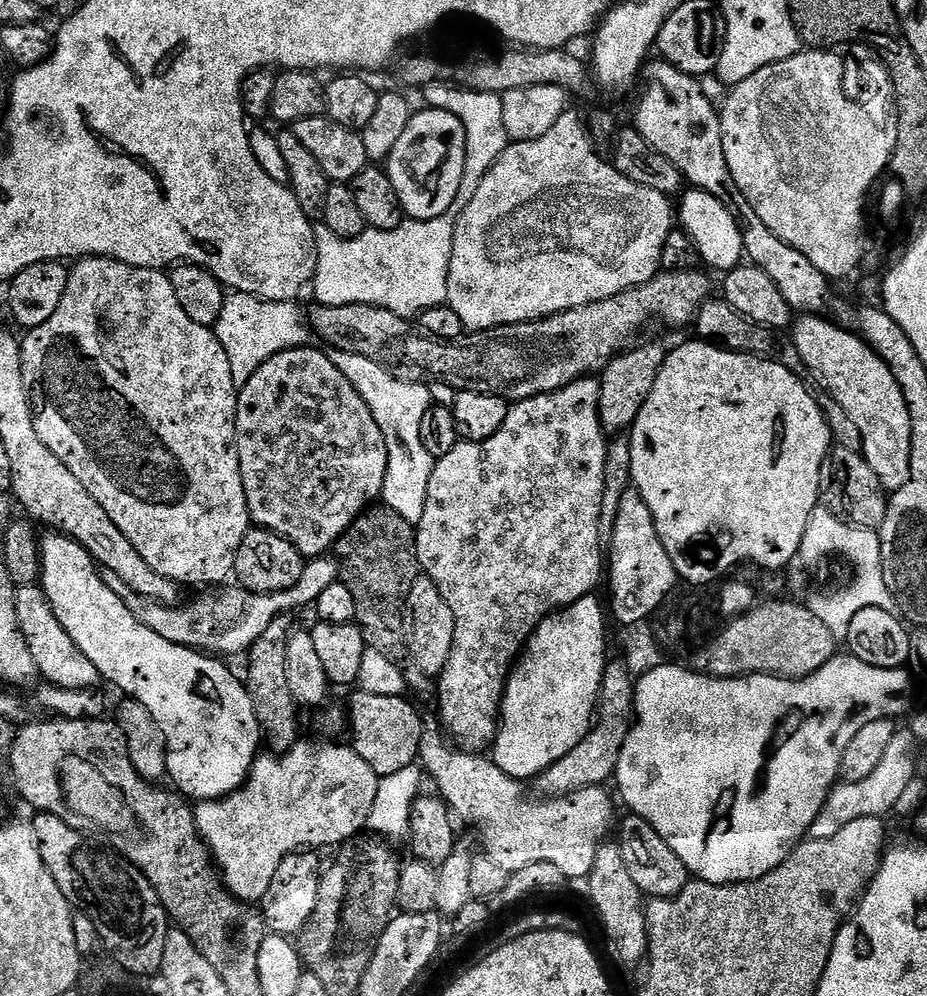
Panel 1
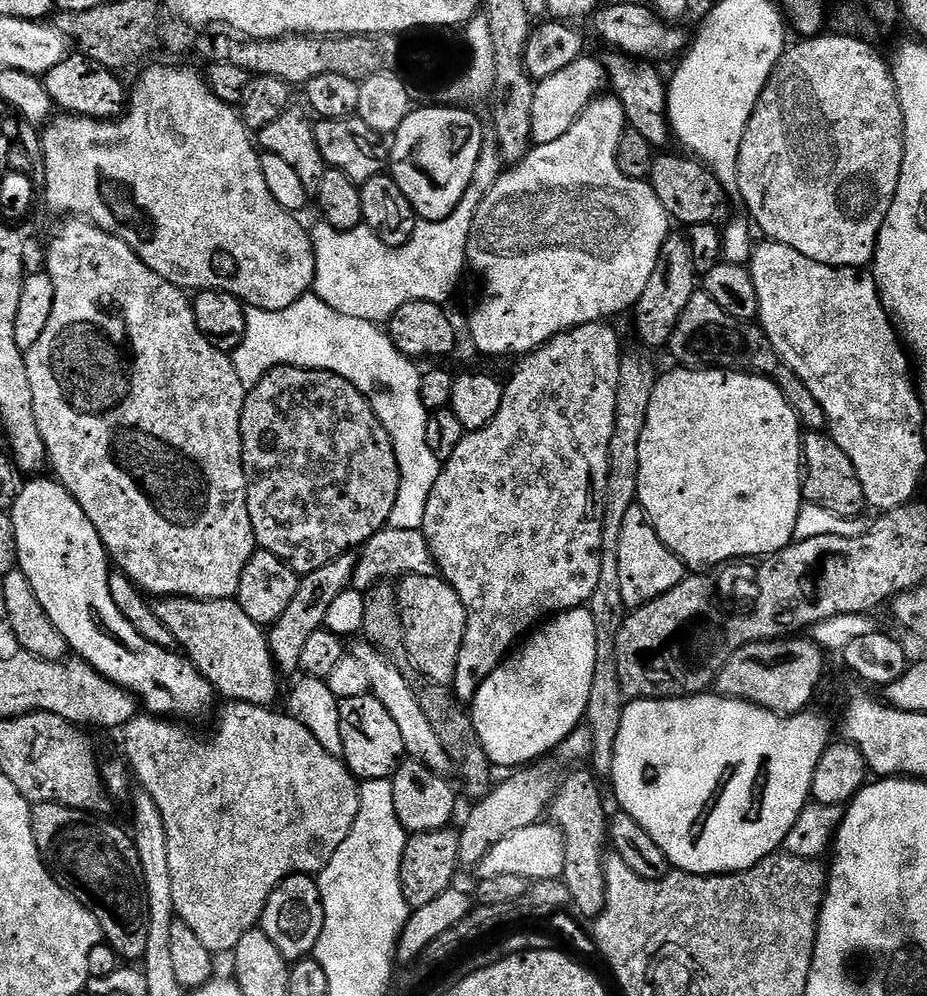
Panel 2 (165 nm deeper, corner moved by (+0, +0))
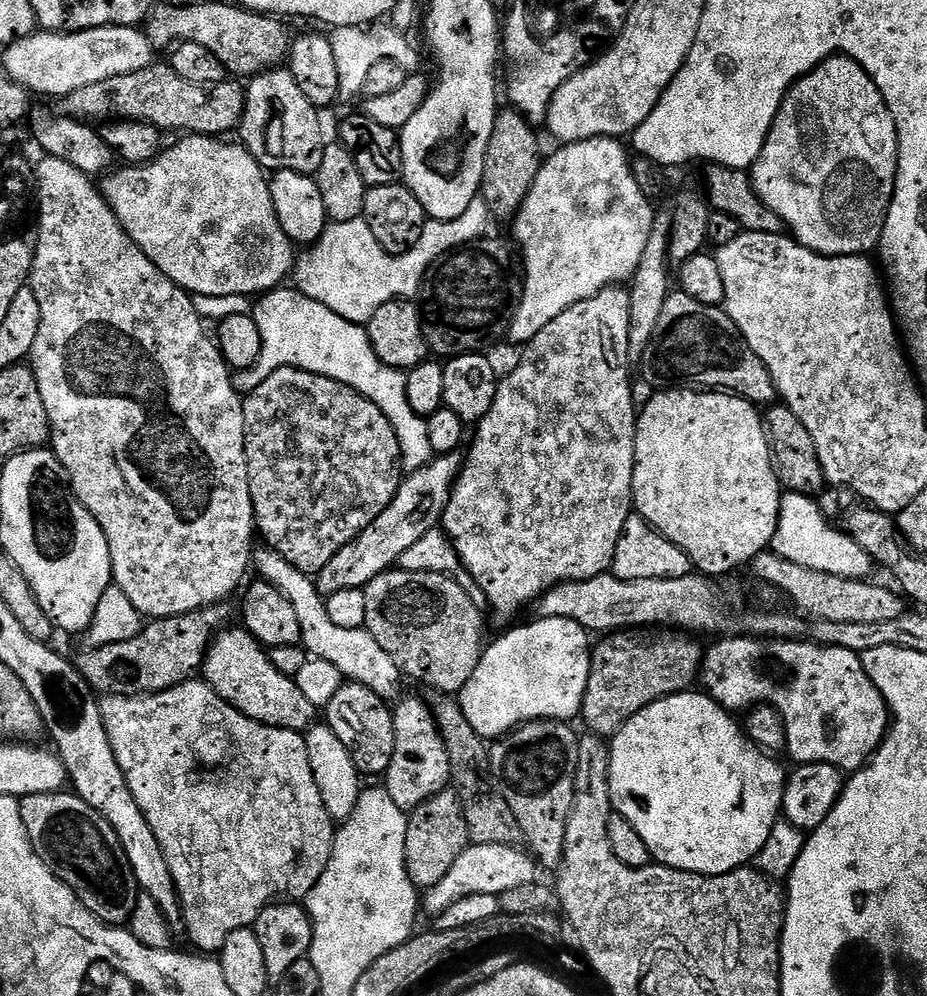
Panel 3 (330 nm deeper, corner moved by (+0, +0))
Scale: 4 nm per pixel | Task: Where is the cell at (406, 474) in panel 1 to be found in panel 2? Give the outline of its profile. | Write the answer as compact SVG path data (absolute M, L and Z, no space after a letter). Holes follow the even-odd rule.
M315 294L298 298L298 302L286 306L286 310L248 308L246 334L236 351L231 353L231 358L245 390L253 388L271 368L282 364L333 372L353 384L368 399L386 434L390 434L398 458L398 499L394 502L394 510L390 510L387 527L423 529L426 502L430 502L430 490L434 490L434 482L438 482L442 462L434 458L426 442L430 413L426 406L422 406L421 369L416 369L419 368L417 361L396 349L392 337L379 323L338 314L334 306L326 306L326 302Z

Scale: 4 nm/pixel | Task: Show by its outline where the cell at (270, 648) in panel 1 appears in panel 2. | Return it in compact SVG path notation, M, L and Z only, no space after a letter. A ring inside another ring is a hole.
M345 554L326 562L326 566L318 566L318 570L305 573L298 586L298 591L294 594L293 601L286 606L282 617L278 618L266 632L268 645L272 660L276 663L276 671L285 677L295 677L300 672L302 662L302 649L314 633L324 625L326 610L330 610L330 605L334 603L334 598L342 594L352 582L352 575L356 569L356 556Z

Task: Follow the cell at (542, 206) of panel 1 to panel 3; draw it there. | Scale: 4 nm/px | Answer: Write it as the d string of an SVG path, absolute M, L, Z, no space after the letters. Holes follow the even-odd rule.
M595 136L557 147L557 152L541 163L526 202L522 202L510 224L516 235L515 247L522 257L524 293L508 328L509 341L527 346L558 314L578 302L586 302L586 298L594 298L602 290L631 281L638 270L656 212L653 201L642 194L634 180L629 149L620 144L619 139L610 136Z

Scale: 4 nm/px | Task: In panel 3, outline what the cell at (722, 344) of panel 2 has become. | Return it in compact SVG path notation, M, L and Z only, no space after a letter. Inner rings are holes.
M672 290L666 298L658 328L642 359L644 380L652 390L667 390L673 386L693 390L715 390L741 396L757 406L777 403L778 393L766 370L766 362L750 350L740 338L723 307L694 302L686 293Z

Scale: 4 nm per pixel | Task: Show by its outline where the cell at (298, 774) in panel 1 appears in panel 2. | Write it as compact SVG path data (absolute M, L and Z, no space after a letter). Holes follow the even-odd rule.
M235 702L227 705L228 709L220 716L216 724L216 733L207 740L188 728L183 728L183 723L173 722L168 718L161 718L151 714L137 714L129 724L124 725L124 752L127 767L136 780L139 787L150 798L154 798L154 806L158 806L158 814L162 814L162 822L166 828L166 854L170 858L170 883L174 889L174 906L176 915L194 934L202 941L202 946L213 954L231 954L236 951L242 934L246 934L252 928L257 927L260 916L264 912L266 902L270 894L287 876L298 876L301 874L318 874L334 858L334 850L346 842L346 834L354 826L354 818L358 818L360 809L360 784L355 776L344 763L343 759L330 754L323 749L322 742L302 726L302 722L295 720L291 714L283 711L272 712L271 707L258 704L237 704Z

